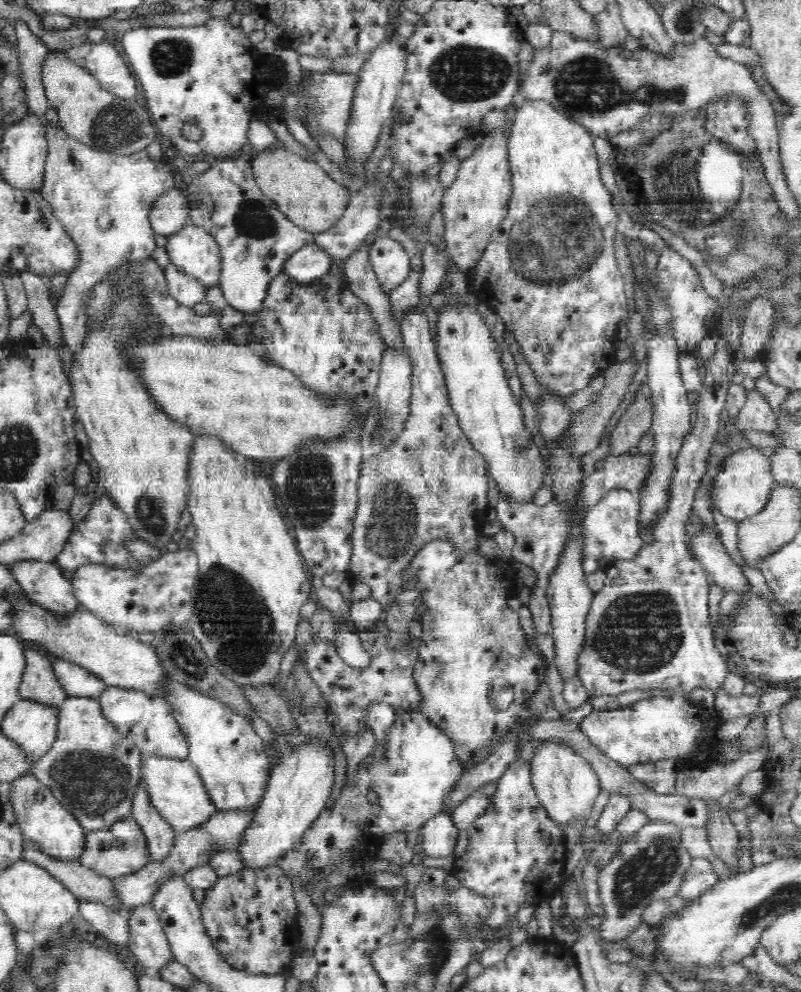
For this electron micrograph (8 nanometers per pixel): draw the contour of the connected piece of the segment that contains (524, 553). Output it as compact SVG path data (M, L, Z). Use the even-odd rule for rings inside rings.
M498 497L494 500L493 507L503 528L514 533L516 544L510 551L511 558L515 562L522 562L522 564L530 566L536 572L536 582L534 582L530 596L528 596L528 607L532 613L535 630L543 633L548 632L551 629L551 610L547 595L549 578L563 543L567 519L565 519L563 511L560 511L561 508L552 502L546 506L536 506L534 503L510 505Z

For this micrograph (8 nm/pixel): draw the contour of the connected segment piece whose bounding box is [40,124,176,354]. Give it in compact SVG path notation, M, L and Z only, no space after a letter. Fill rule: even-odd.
M48 124L48 155L43 168L41 180L41 195L43 200L50 203L54 216L64 227L66 234L74 243L77 259L71 266L69 278L60 299L55 305L60 332L69 347L70 353L80 348L80 342L88 319L88 302L92 292L101 278L112 270L120 261L132 259L144 261L150 259L156 248L156 229L152 225L151 212L155 208L156 200L167 190L176 186L175 168L164 158L150 158L146 150L130 154L130 156L112 156L105 151L98 151L70 138L61 127L54 128ZM106 218L108 222L102 224L100 220Z

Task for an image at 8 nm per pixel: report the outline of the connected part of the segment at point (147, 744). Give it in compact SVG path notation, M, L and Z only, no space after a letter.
M110 685L99 695L104 715L130 742L135 744L144 757L187 758L189 746L169 704L161 697L142 689L129 689Z

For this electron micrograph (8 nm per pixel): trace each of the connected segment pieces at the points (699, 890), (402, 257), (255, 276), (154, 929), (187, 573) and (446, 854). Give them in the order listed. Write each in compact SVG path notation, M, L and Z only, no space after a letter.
M709 856L693 858L690 869L681 882L679 894L684 899L696 900L702 893L721 881L715 862Z
M378 237L373 242L372 250L370 250L370 252L370 261L372 261L380 290L386 294L390 294L390 292L395 291L396 288L408 278L410 272L412 272L409 257L404 250L404 247L391 237Z
M243 153L218 158L204 172L191 173L186 181L188 182L187 195L192 203L191 222L206 229L219 244L222 255L219 283L229 306L242 312L259 309L271 278L284 268L292 254L298 252L304 245L313 243L316 233L300 227L282 212L274 201L270 200L256 182L250 157Z
M152 906L136 907L130 915L132 931L131 951L142 969L160 976L164 968L176 961L166 933Z
M172 547L162 560L145 565L140 576L103 564L85 564L73 571L70 584L78 604L112 623L118 634L163 633L172 625L190 625L191 591L197 575L193 550Z
M439 814L420 829L423 833L424 854L430 862L448 865L454 860L460 827L452 819L452 814Z

